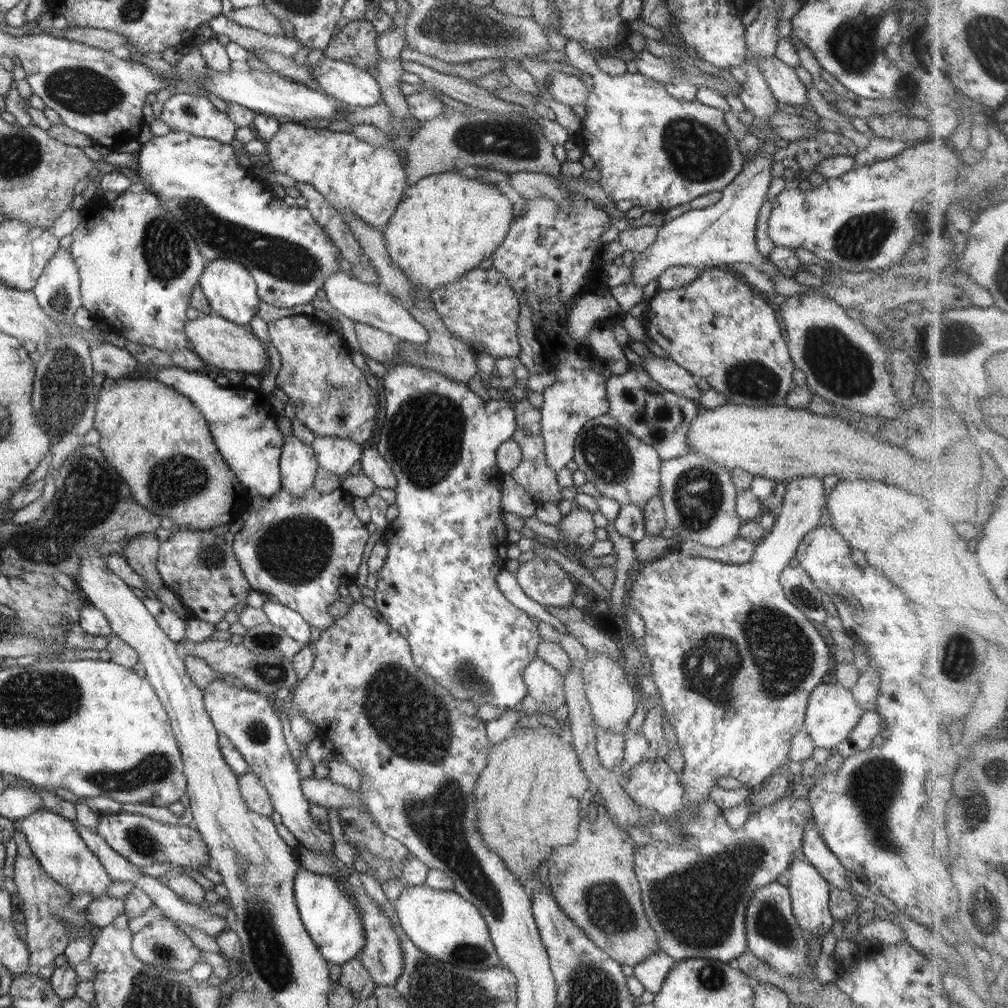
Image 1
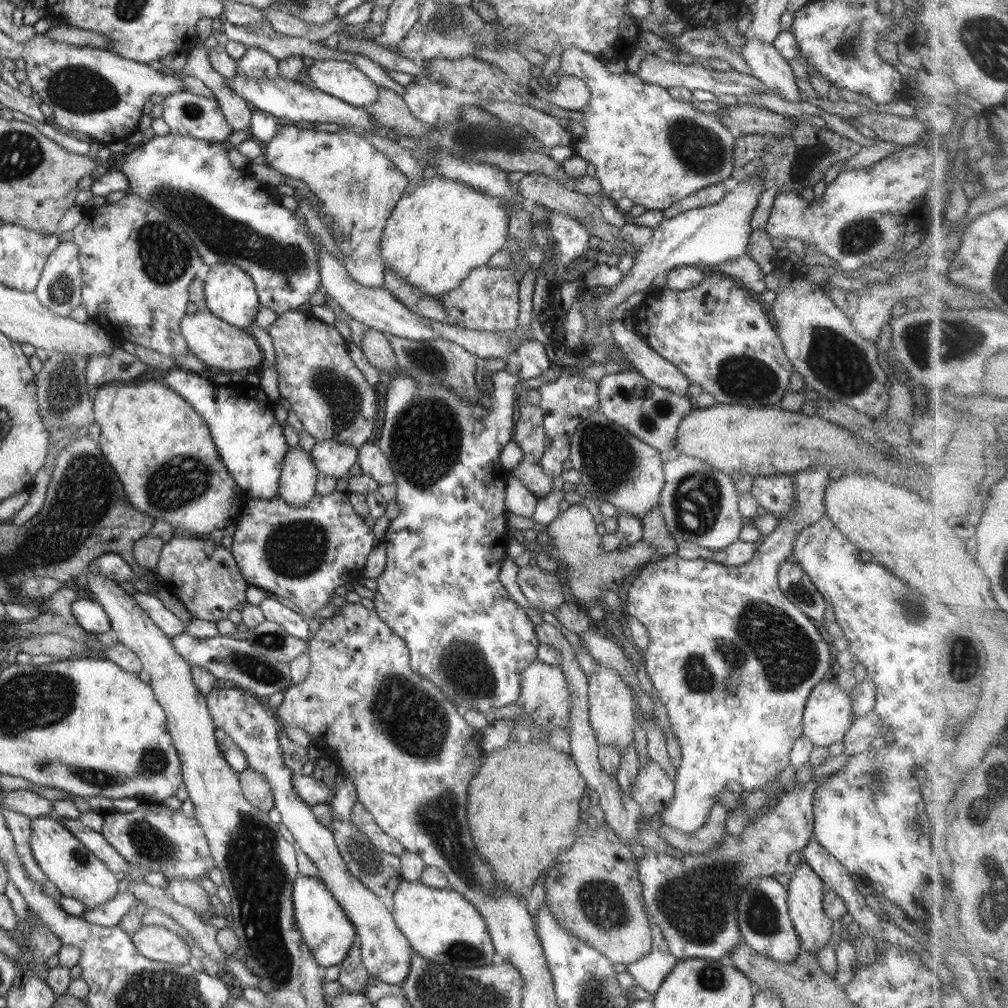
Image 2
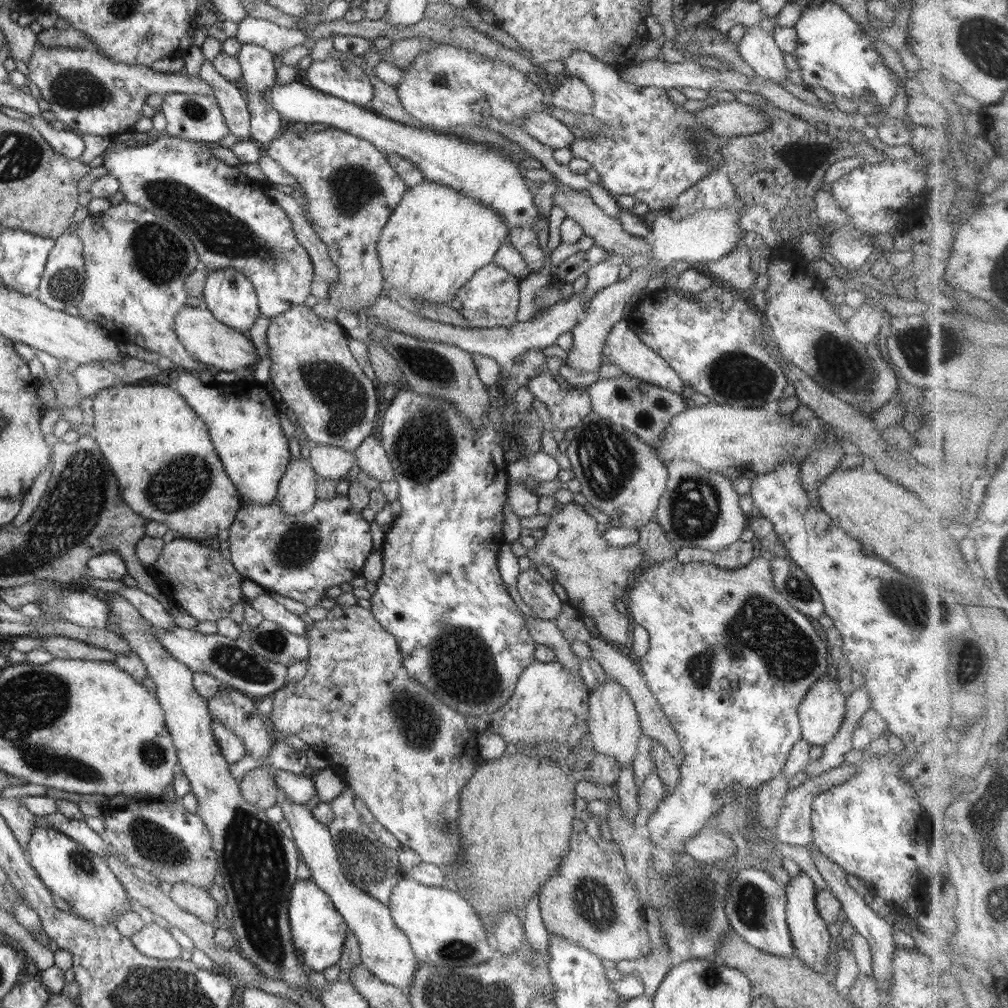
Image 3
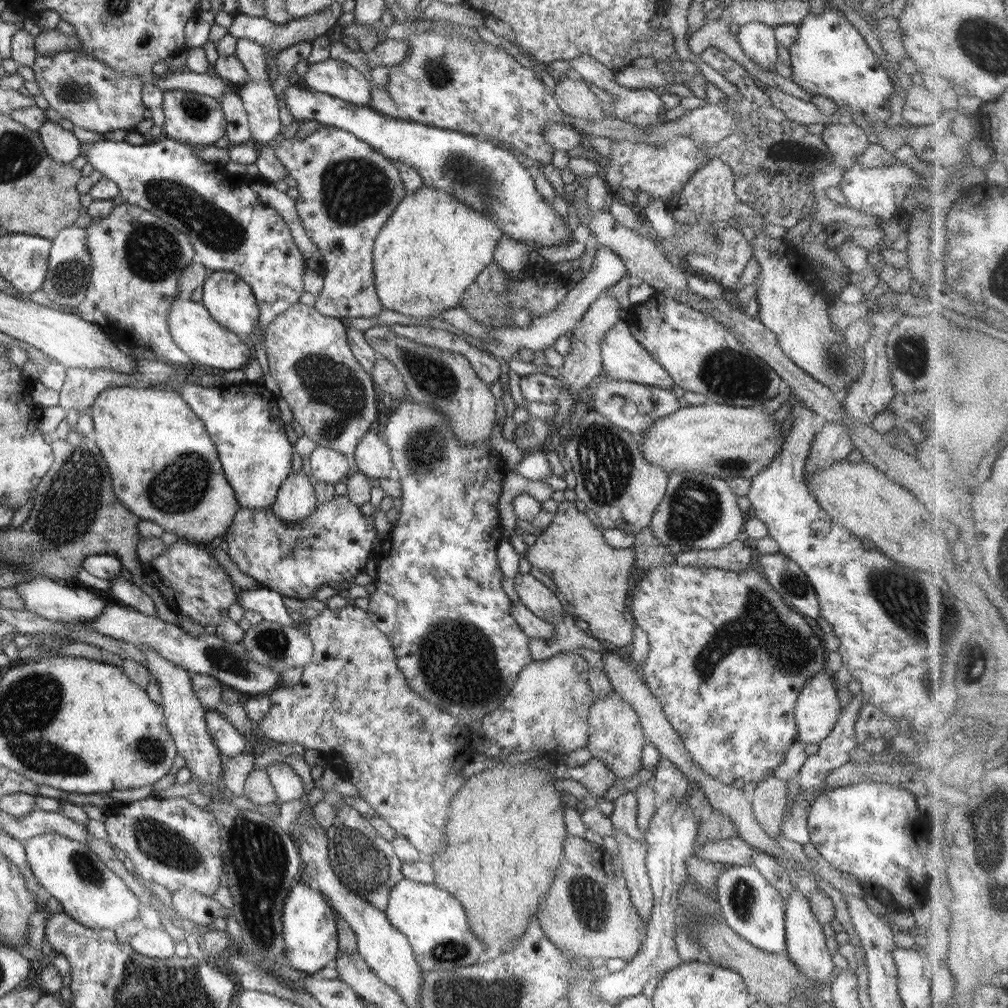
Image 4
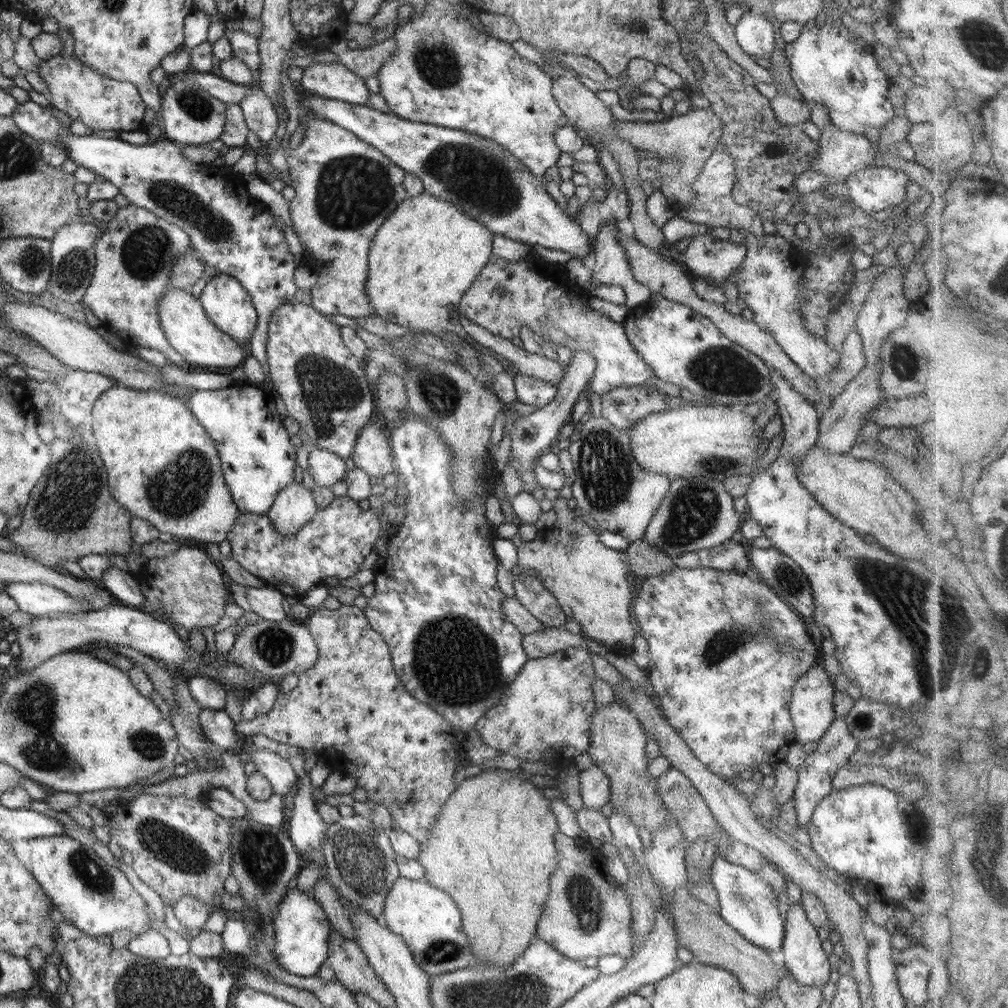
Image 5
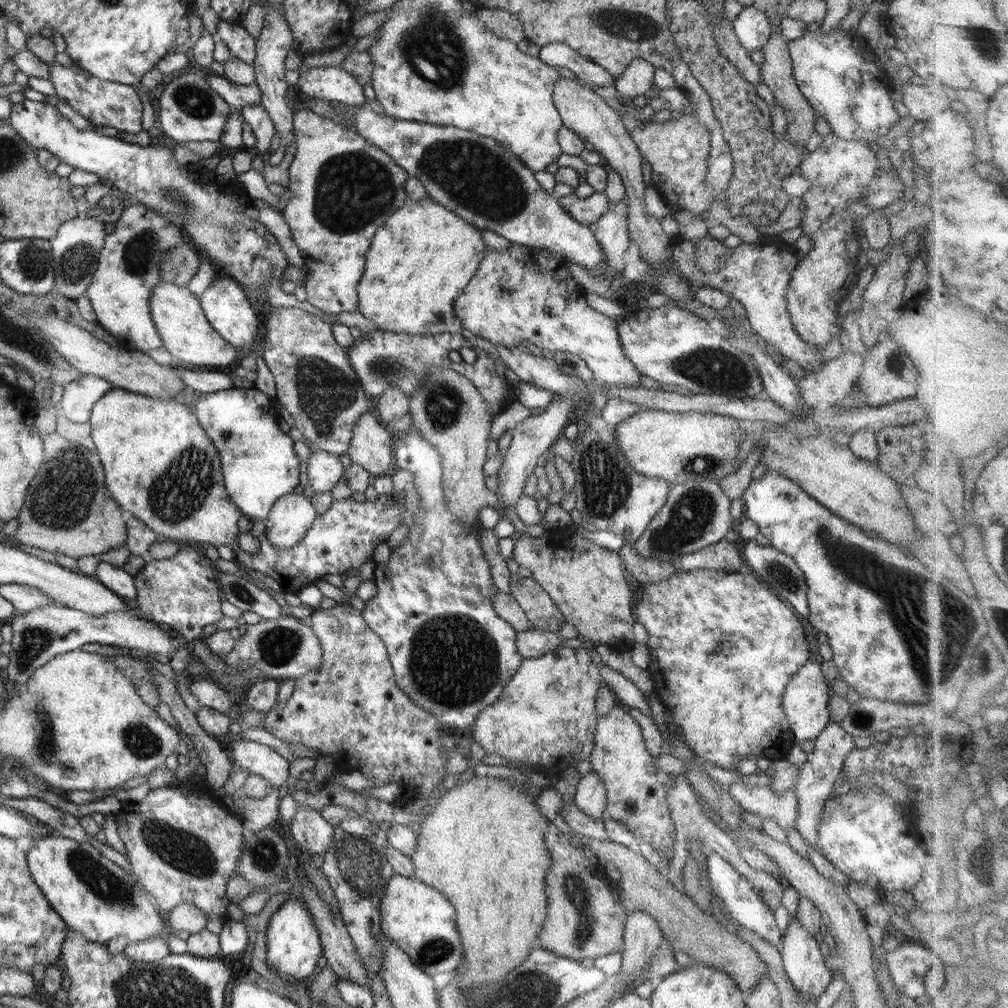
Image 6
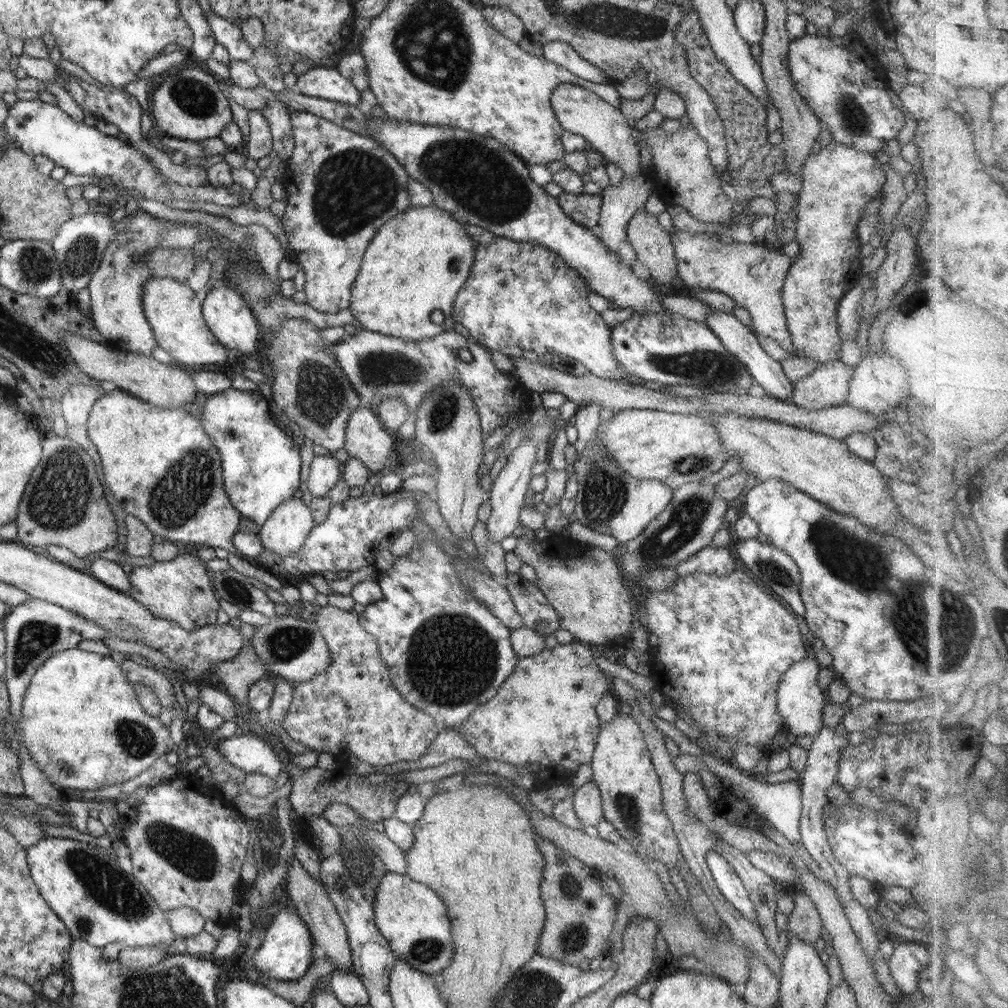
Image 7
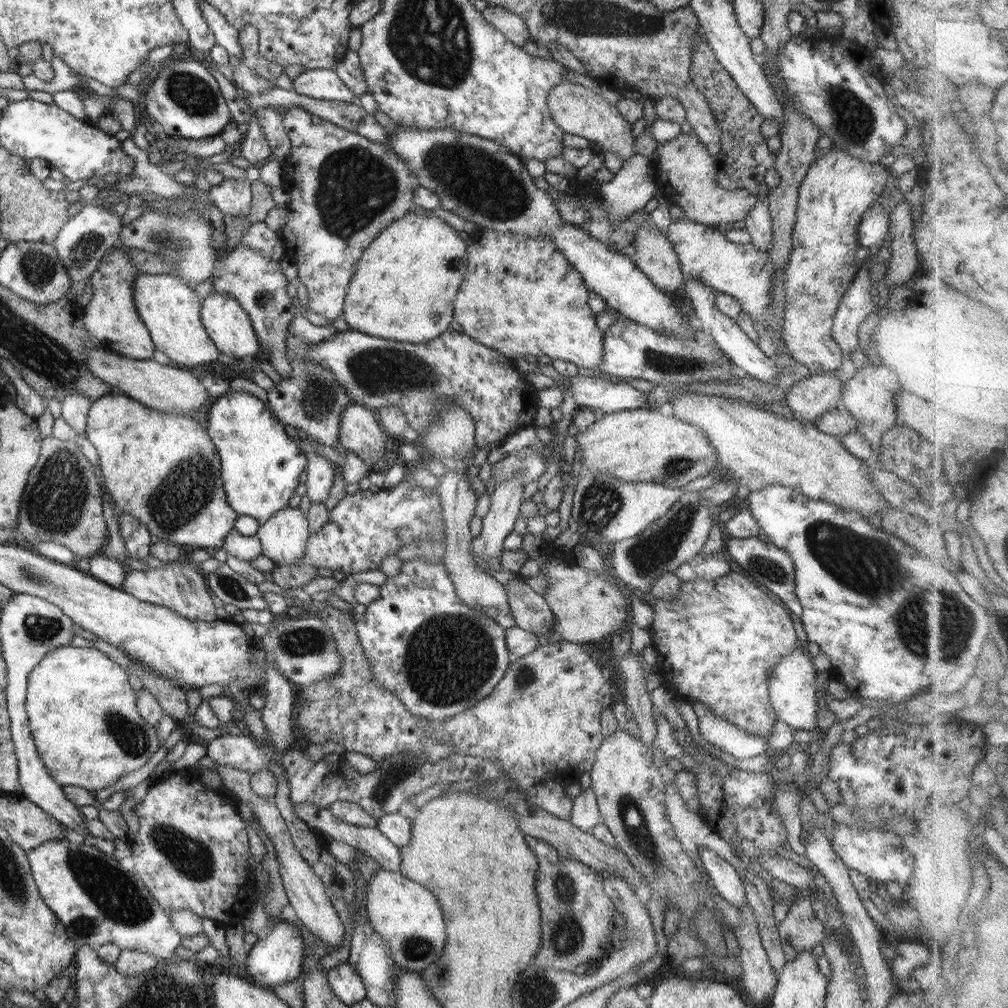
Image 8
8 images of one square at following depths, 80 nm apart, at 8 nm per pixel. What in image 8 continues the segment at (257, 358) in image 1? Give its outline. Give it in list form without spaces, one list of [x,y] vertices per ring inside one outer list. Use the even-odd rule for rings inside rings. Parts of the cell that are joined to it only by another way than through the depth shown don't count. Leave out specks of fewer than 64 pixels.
[[[140,273],[133,280],[134,309],[142,324],[149,330],[155,350],[164,352],[171,364],[196,366],[196,364],[214,364],[223,359],[208,336],[201,321],[201,300],[195,289],[180,281],[180,277],[171,274]]]

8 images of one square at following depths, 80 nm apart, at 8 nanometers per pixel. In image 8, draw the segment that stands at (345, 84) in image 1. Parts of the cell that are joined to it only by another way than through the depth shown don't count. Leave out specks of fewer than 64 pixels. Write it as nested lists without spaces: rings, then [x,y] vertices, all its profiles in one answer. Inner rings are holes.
[[[306,70],[293,79],[297,94],[318,100],[356,104],[356,95],[344,85],[334,70]]]

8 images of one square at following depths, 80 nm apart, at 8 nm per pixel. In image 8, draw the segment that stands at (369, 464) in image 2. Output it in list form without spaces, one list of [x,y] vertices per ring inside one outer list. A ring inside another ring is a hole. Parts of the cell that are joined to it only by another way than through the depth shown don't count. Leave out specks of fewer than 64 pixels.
[[[352,403],[340,415],[338,440],[346,451],[356,453],[363,461],[370,461],[372,468],[380,468],[386,444],[392,438],[382,428],[375,411]]]

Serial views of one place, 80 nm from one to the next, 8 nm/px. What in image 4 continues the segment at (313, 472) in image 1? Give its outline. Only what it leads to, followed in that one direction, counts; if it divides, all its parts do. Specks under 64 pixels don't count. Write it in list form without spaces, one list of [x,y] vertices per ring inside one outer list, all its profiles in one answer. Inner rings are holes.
[[[304,471],[290,473],[289,477],[281,484],[272,511],[278,519],[289,524],[290,522],[302,521],[316,511],[314,480],[304,474]]]

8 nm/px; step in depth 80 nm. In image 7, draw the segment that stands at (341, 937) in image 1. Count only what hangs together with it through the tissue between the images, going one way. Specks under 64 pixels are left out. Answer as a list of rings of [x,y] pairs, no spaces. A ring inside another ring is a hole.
[[[285,908],[276,912],[272,917],[272,923],[266,929],[266,934],[258,950],[252,954],[251,972],[255,980],[261,983],[261,976],[276,981],[298,980],[306,974],[311,965],[313,946],[316,945],[311,938],[307,926],[297,916],[292,908]]]

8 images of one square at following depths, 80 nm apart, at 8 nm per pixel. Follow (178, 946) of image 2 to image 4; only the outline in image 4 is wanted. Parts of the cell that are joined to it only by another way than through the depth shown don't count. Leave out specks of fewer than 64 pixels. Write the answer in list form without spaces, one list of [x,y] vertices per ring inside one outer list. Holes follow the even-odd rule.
[[[165,929],[146,930],[134,936],[129,945],[138,953],[144,956],[157,959],[170,958],[174,953],[174,940],[168,935]]]

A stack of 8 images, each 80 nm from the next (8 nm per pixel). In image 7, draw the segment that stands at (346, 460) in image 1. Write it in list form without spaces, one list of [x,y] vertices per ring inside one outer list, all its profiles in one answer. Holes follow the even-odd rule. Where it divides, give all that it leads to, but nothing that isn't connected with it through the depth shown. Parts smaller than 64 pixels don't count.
[[[328,455],[315,456],[310,464],[308,474],[308,490],[312,497],[326,497],[328,492],[334,488],[334,485],[341,478],[341,464],[335,457]]]

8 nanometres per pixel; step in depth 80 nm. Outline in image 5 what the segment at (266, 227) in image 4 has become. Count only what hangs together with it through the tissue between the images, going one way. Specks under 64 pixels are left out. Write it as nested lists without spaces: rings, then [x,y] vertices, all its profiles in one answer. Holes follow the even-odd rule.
[[[29,101],[18,104],[11,117],[19,129],[30,134],[32,138],[36,139],[36,142],[61,144],[68,152],[68,159],[74,161],[78,167],[84,167],[96,173],[97,178],[102,177],[102,180],[115,183],[119,187],[119,193],[126,196],[133,205],[144,207],[170,224],[181,228],[189,235],[191,248],[198,259],[222,274],[232,275],[240,282],[244,290],[250,294],[252,305],[257,312],[257,325],[250,340],[250,354],[260,361],[260,366],[264,371],[262,388],[274,393],[274,390],[270,390],[268,386],[268,382],[271,380],[266,356],[268,321],[278,306],[294,300],[296,291],[299,289],[293,278],[298,263],[294,261],[294,256],[288,249],[288,243],[284,241],[284,235],[274,219],[263,213],[267,208],[262,203],[257,203],[249,195],[242,178],[235,176],[230,169],[220,170],[221,174],[218,174],[218,170],[214,166],[208,168],[207,165],[204,166],[202,163],[190,161],[190,158],[184,158],[182,154],[184,145],[174,141],[167,140],[154,145],[141,145],[139,142],[128,143],[120,138],[72,134],[72,131],[54,116],[50,106],[44,108],[36,102]]]

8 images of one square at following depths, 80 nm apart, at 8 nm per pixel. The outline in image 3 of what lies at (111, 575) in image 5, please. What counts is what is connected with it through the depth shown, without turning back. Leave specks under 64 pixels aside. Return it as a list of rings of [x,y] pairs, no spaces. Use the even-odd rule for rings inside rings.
[[[126,585],[121,590],[118,590],[117,593],[123,596],[132,606],[135,606],[150,625],[162,628],[174,626],[171,613],[164,610],[164,607],[156,598],[146,594],[146,592],[142,592],[138,587],[131,588]]]

